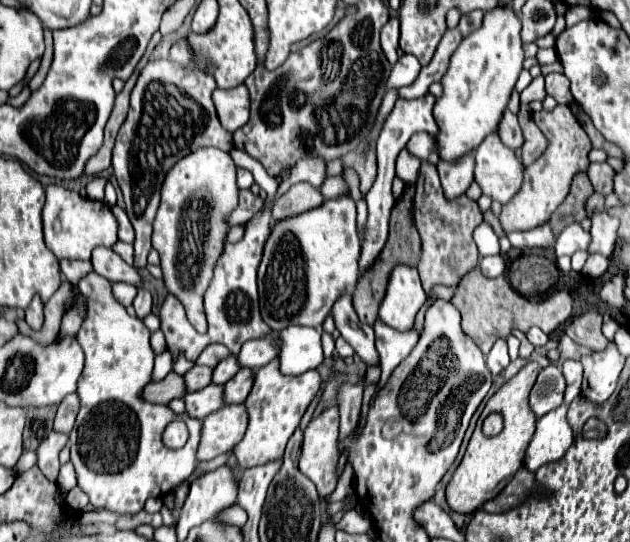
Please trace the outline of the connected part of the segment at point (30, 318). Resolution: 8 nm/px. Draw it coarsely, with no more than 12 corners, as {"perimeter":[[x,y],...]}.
{"perimeter":[[39,296],[25,308],[25,322],[39,330],[43,326],[43,304]]}

